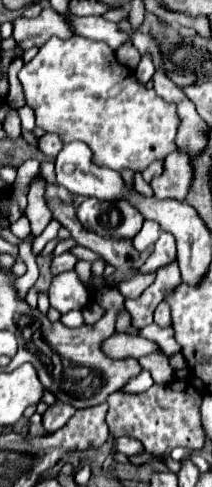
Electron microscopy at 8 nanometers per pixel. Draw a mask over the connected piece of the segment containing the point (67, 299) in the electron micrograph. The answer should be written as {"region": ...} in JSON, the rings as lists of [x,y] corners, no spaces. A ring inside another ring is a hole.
{"region":[[[66,271],[56,275],[52,279],[48,297],[50,297],[50,307],[58,309],[60,313],[68,313],[72,309],[84,309],[92,301],[90,289],[82,283],[82,279],[78,279],[76,271]]]}

